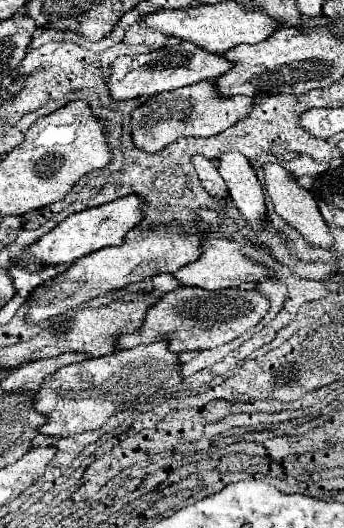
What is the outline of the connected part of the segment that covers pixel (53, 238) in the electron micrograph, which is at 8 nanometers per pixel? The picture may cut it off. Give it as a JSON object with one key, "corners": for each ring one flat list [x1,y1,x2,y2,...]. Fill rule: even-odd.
{"corners":[[129,194,113,202,107,202,103,206,75,212,65,222,57,224,51,232,47,232,41,240,37,240,33,246,25,248,21,260,23,262,45,262,45,264,73,264,75,260,95,250,101,250,107,246,121,246,125,234,143,220,141,208,143,208,143,198,137,194]]}

